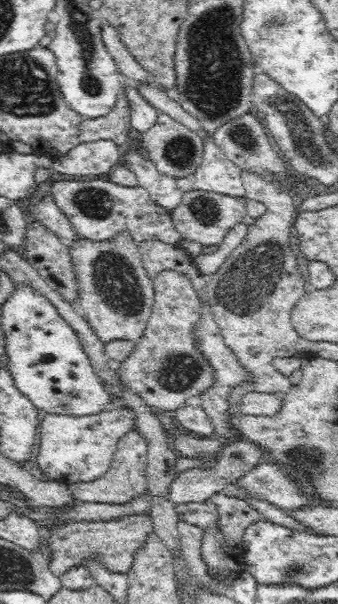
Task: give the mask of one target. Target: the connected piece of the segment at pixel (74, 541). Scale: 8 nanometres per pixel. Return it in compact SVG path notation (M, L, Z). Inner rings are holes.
M128 515L111 520L89 520L81 525L71 525L57 533L49 533L49 547L53 551L52 573L61 575L73 566L85 566L90 560L101 562L106 569L126 574L134 563L135 551L144 543L153 530L154 524L149 517L129 517Z

